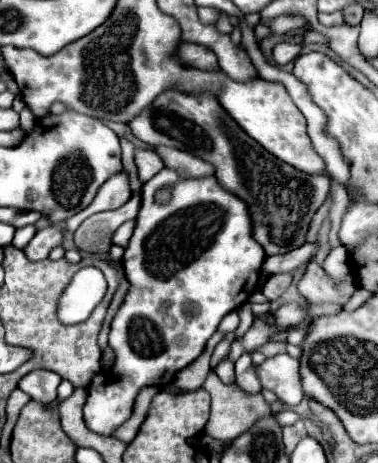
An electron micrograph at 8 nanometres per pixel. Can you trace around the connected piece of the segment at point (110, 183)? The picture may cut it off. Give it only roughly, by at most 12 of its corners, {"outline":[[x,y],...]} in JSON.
{"outline":[[119,170],[99,186],[93,202],[65,222],[75,232],[85,218],[115,210],[131,196],[129,174]]}

